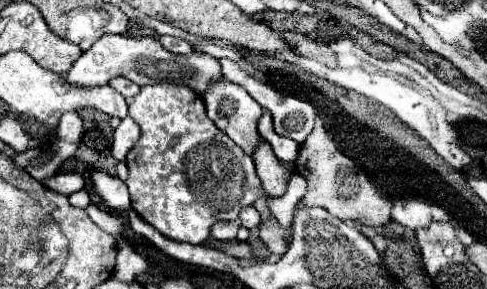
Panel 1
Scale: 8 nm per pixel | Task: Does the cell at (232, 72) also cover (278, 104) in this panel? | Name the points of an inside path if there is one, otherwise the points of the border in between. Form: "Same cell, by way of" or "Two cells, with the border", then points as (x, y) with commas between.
Same cell, by way of (256, 89)

